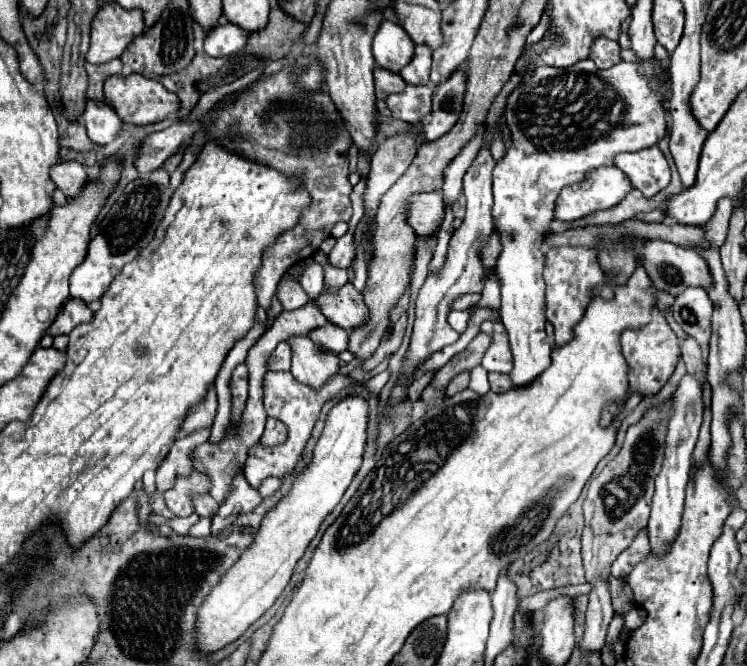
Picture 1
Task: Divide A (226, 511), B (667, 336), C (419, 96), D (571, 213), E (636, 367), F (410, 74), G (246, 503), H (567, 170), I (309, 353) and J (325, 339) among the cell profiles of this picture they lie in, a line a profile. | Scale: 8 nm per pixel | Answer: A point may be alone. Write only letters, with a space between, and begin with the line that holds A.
A G
B E
C
D
F
H
I
J

